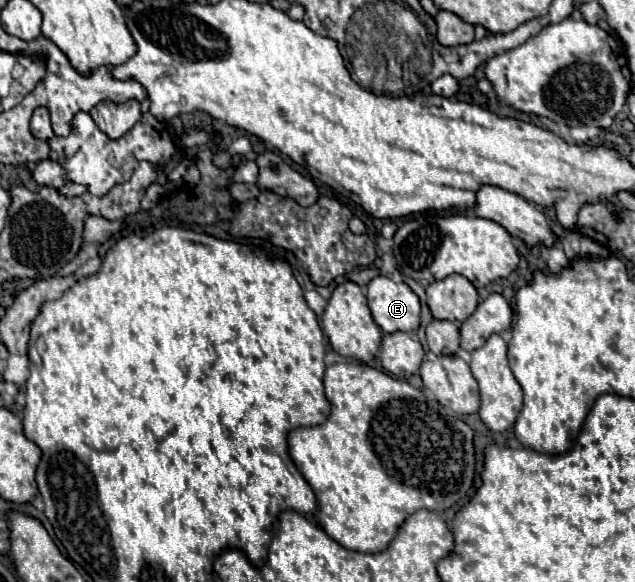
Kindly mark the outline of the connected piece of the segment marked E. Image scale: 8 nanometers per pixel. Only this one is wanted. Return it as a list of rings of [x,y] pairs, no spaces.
[[[375,277],[367,285],[369,309],[383,333],[417,331],[419,327],[419,297],[407,283],[393,283],[389,277]]]

